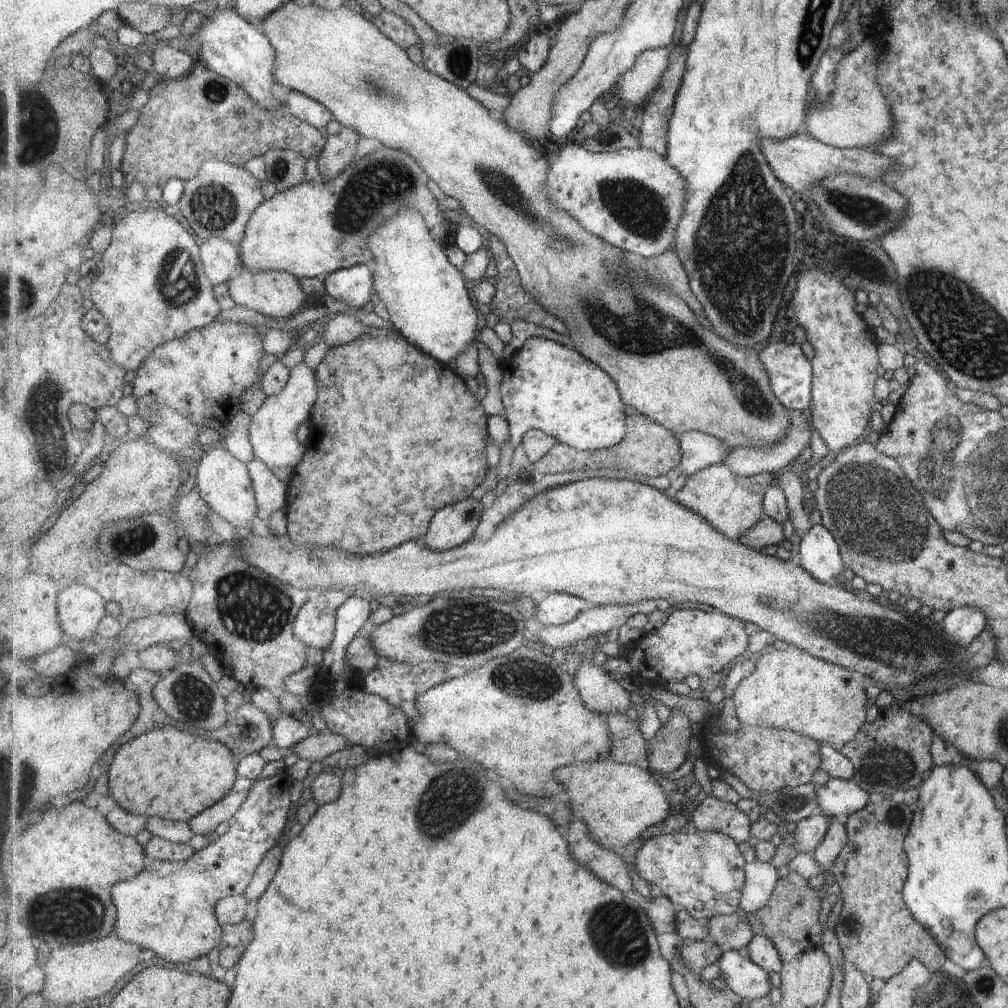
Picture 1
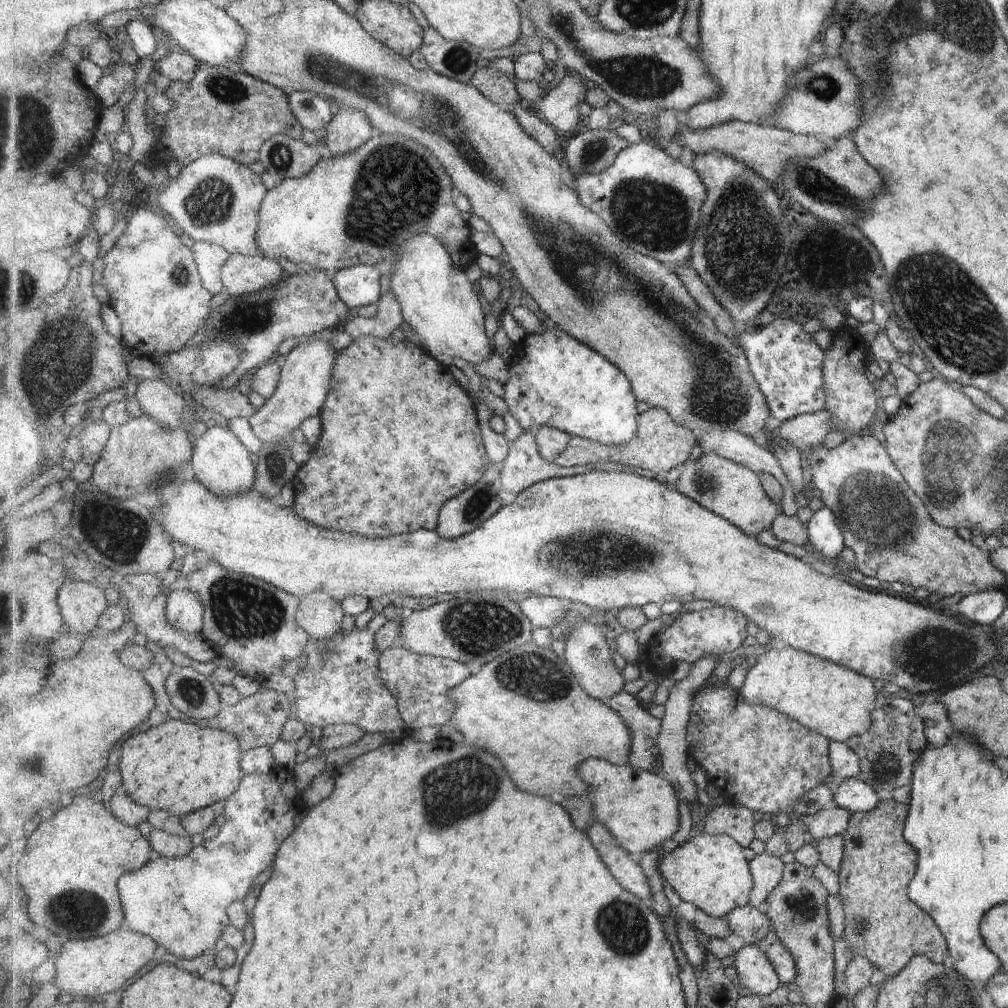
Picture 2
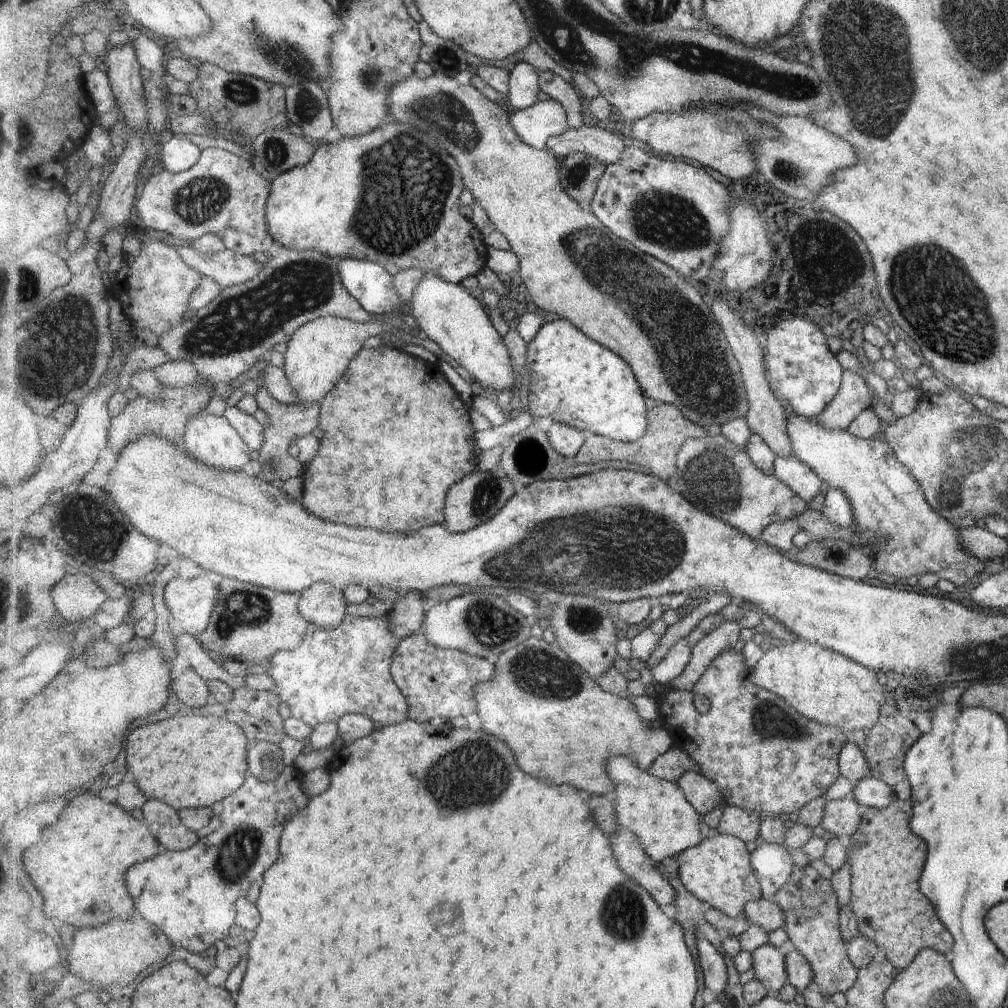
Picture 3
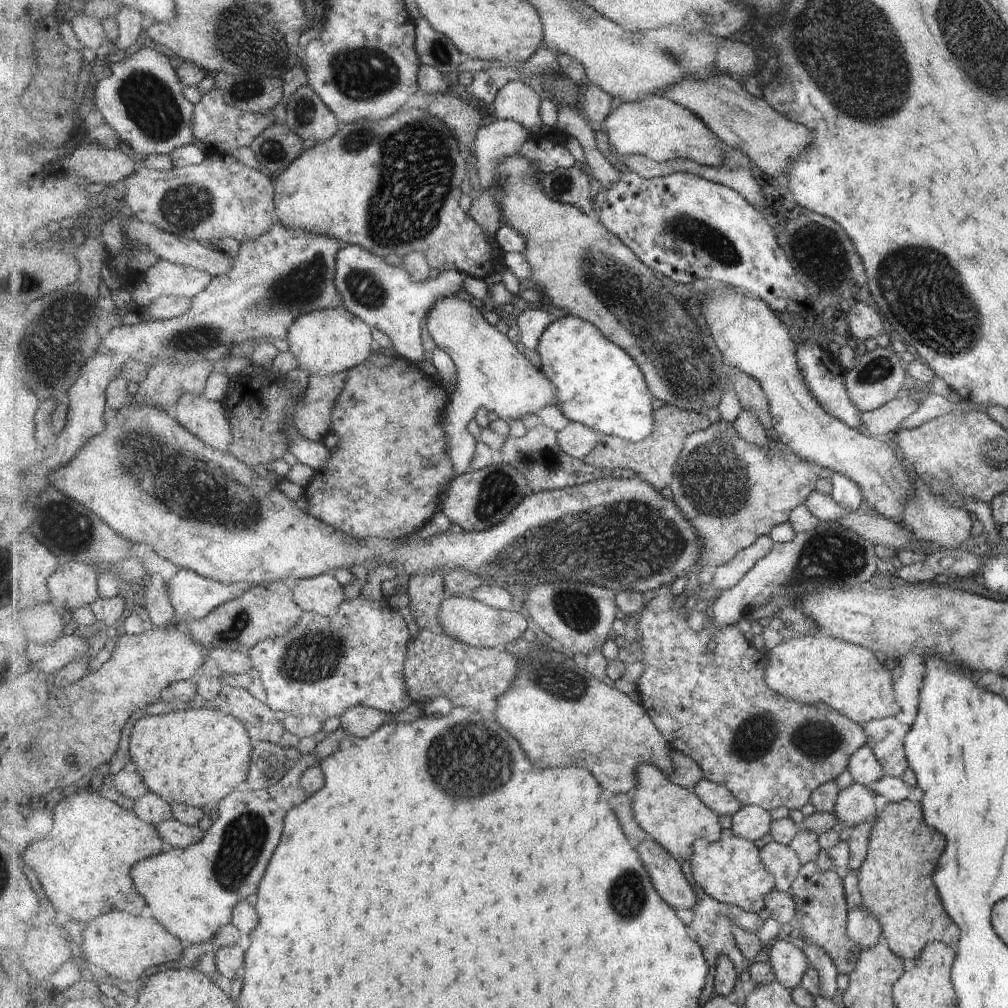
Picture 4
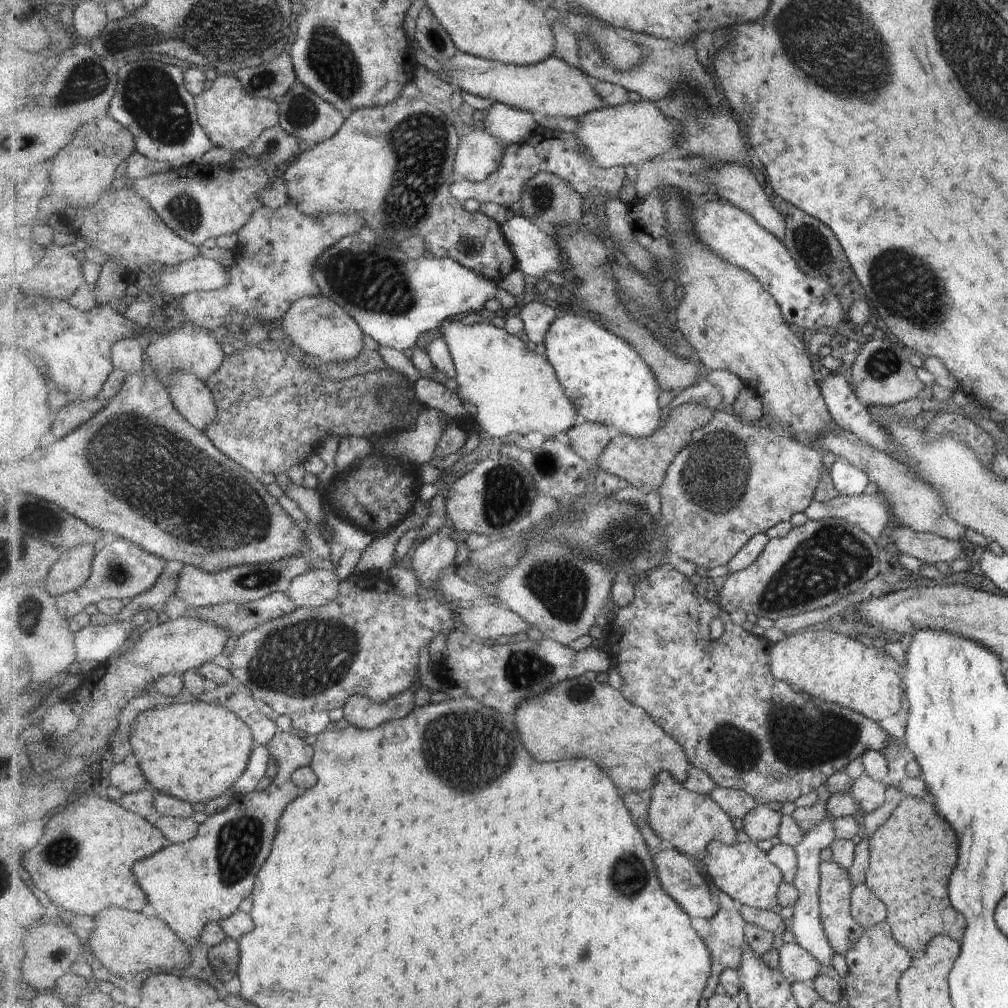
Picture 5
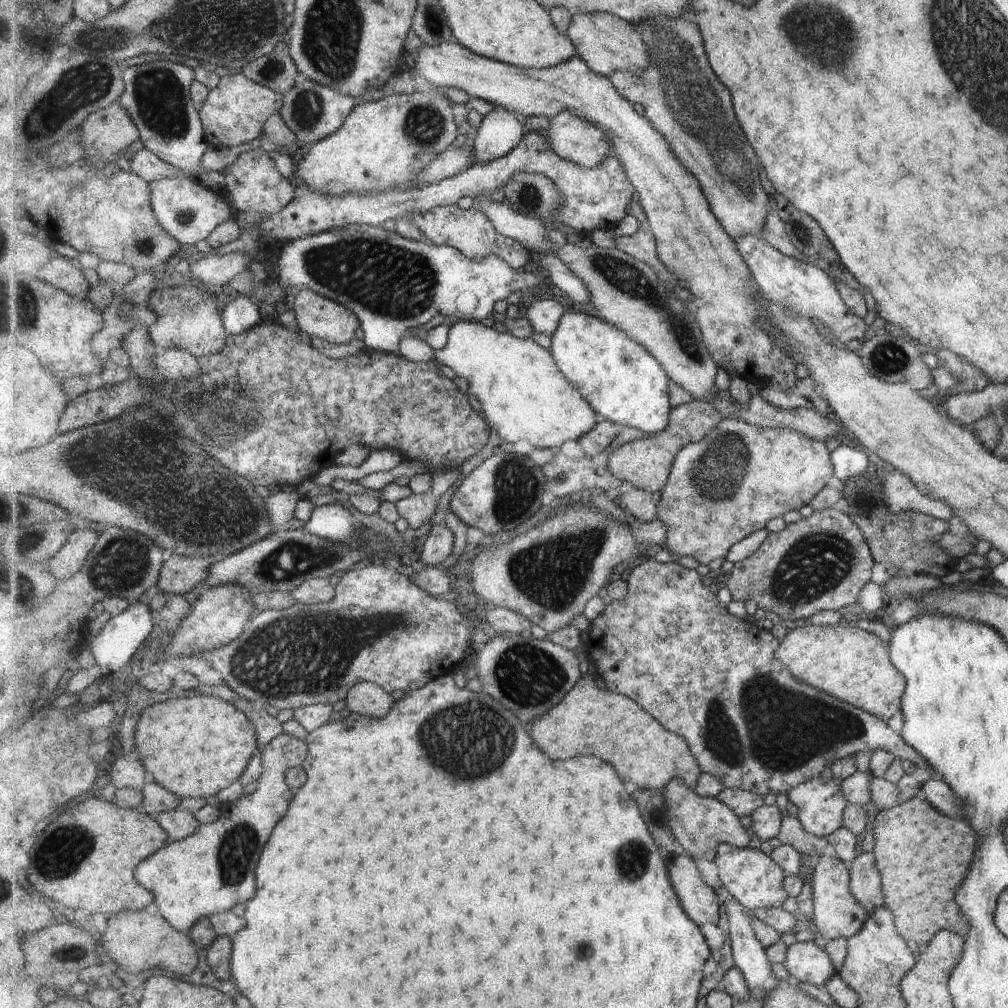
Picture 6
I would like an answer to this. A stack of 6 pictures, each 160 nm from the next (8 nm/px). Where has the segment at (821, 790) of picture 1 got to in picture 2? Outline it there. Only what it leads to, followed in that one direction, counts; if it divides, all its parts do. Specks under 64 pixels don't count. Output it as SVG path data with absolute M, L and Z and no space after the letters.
M858 778L841 779L832 799L835 807L844 808L850 815L854 812L867 812L878 802L875 791Z

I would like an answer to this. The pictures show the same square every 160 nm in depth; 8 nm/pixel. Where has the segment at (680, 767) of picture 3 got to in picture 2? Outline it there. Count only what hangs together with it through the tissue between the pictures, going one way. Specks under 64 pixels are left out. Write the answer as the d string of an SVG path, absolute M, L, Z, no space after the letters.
M627 691L605 700L629 727L632 734L631 752L628 764L636 769L660 771L661 761L655 760L651 750L657 746L657 736L662 727L662 721L645 710L637 698Z

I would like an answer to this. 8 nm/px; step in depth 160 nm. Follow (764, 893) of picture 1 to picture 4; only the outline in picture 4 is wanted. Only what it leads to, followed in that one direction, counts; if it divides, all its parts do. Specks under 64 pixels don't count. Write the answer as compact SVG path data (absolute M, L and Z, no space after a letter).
M772 841L760 849L760 856L767 872L775 877L775 890L789 892L803 865L798 853L790 846Z

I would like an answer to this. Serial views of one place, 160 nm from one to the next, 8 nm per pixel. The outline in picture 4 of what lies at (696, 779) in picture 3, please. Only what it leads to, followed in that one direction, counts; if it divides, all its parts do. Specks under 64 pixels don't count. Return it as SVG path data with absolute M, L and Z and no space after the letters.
M705 778L694 786L694 793L719 816L732 816L743 806L730 790Z

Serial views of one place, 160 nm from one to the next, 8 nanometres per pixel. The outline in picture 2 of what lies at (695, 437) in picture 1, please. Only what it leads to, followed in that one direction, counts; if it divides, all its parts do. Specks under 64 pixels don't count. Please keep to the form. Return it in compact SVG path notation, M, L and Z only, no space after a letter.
M725 431L725 432L698 432L697 434L698 444L702 447L702 454L708 455L709 453L715 453L719 456L725 457L730 461L742 464L749 467L756 473L769 473L772 474L783 485L783 500L781 500L781 511L784 515L793 517L796 515L798 506L795 503L794 490L792 484L787 480L787 475L780 467L779 459L768 451L765 447L761 446L761 439L750 437L737 431Z

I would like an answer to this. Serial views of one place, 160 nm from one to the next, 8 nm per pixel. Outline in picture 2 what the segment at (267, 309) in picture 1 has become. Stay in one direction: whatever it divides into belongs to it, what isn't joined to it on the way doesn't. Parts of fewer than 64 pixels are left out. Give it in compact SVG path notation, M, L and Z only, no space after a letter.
M233 253L222 268L222 281L226 291L232 295L246 295L264 290L271 285L277 285L284 278L284 270L276 260L271 260L261 254L255 256L244 256Z

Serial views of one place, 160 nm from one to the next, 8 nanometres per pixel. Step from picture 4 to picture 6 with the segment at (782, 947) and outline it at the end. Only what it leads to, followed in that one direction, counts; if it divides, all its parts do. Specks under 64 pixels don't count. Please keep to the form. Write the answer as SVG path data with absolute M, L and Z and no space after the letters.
M821 941L793 943L788 947L786 967L791 976L801 982L821 987L835 974L830 957L822 949Z

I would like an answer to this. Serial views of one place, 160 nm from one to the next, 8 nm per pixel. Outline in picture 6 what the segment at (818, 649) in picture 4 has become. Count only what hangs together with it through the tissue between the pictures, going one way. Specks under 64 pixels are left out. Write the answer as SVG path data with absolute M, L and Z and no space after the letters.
M851 623L845 627L806 625L791 629L776 652L778 659L803 684L887 720L900 709L905 679L891 664L888 648L873 633Z

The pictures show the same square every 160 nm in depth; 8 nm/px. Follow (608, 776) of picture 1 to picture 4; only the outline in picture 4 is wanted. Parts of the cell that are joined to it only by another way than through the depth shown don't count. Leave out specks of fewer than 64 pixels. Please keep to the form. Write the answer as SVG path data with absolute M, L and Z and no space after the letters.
M651 763L636 766L636 777L637 784L631 792L635 820L676 859L692 858L696 840L707 839L709 842L721 840L723 828L719 824L719 815L713 812L693 790L673 784L665 772Z

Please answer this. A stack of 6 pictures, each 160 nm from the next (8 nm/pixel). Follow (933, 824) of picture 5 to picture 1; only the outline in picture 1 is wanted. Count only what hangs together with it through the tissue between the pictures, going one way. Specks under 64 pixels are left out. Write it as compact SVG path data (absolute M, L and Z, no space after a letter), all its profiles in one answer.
M890 798L876 803L868 802L861 810L847 815L844 823L846 832L845 846L833 861L832 878L837 882L842 894L842 907L834 926L847 967L857 969L869 979L879 978L886 981L899 972L911 959L918 960L929 972L940 972L945 962L943 951L934 938L918 923L912 920L907 907L903 904L902 886L908 870L906 854L902 842L911 822L913 808L902 803L895 803Z

